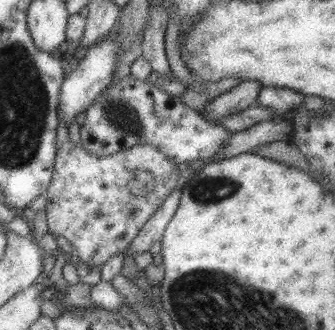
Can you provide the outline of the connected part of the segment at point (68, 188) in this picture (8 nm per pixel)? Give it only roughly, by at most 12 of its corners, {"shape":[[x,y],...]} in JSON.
{"shape":[[69,140],[47,234],[99,269],[174,190],[151,144],[94,156]]}

